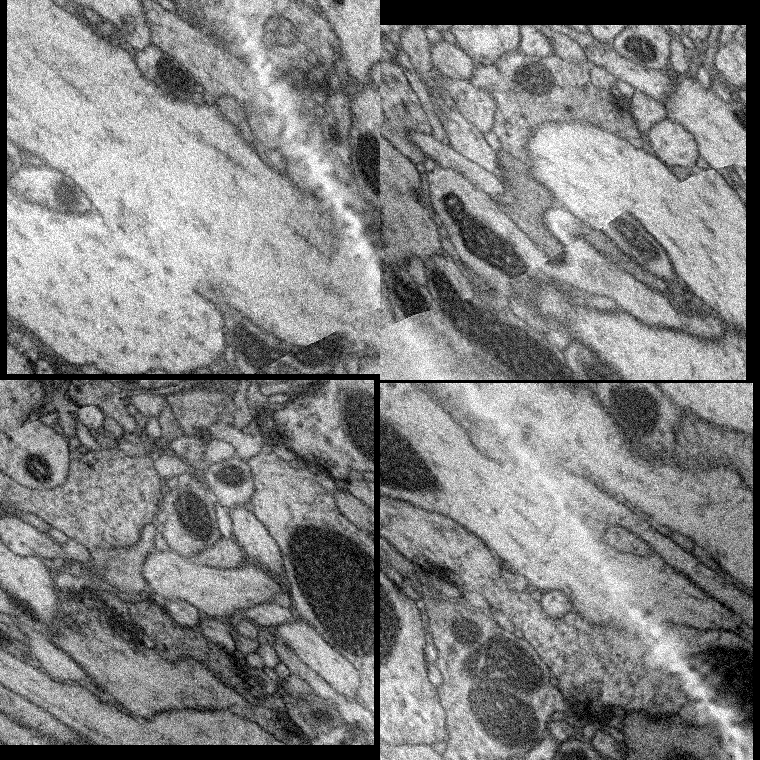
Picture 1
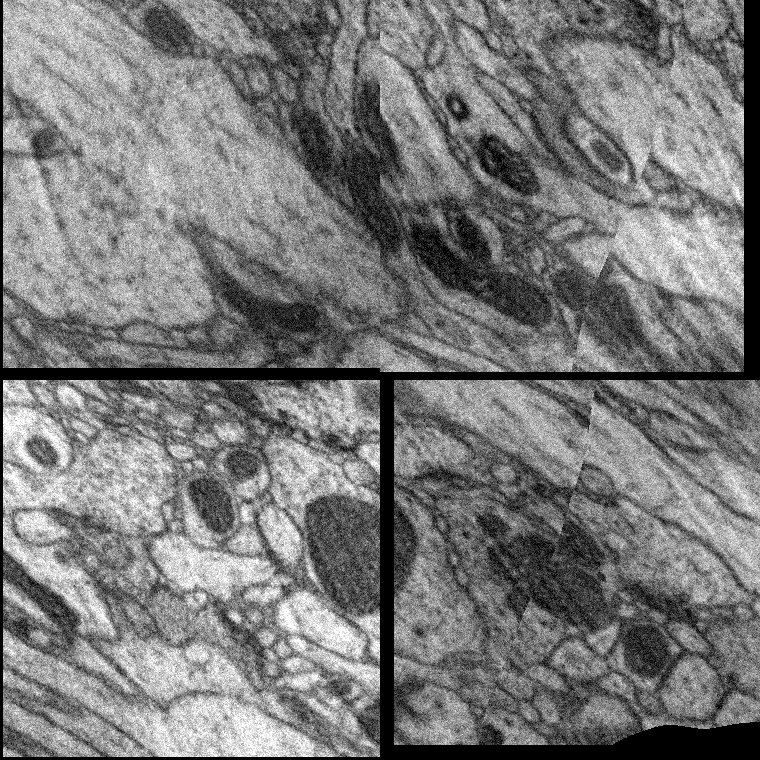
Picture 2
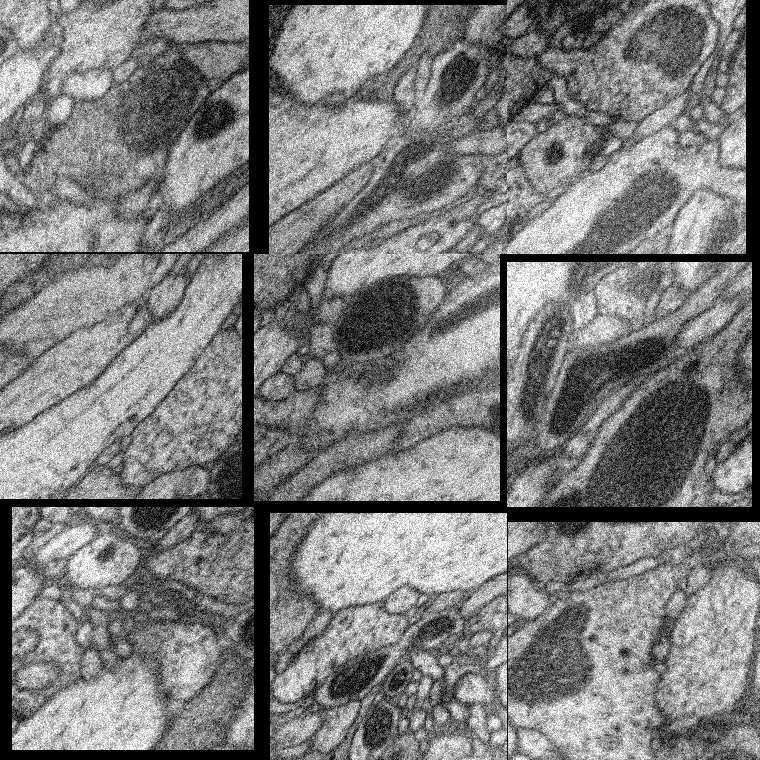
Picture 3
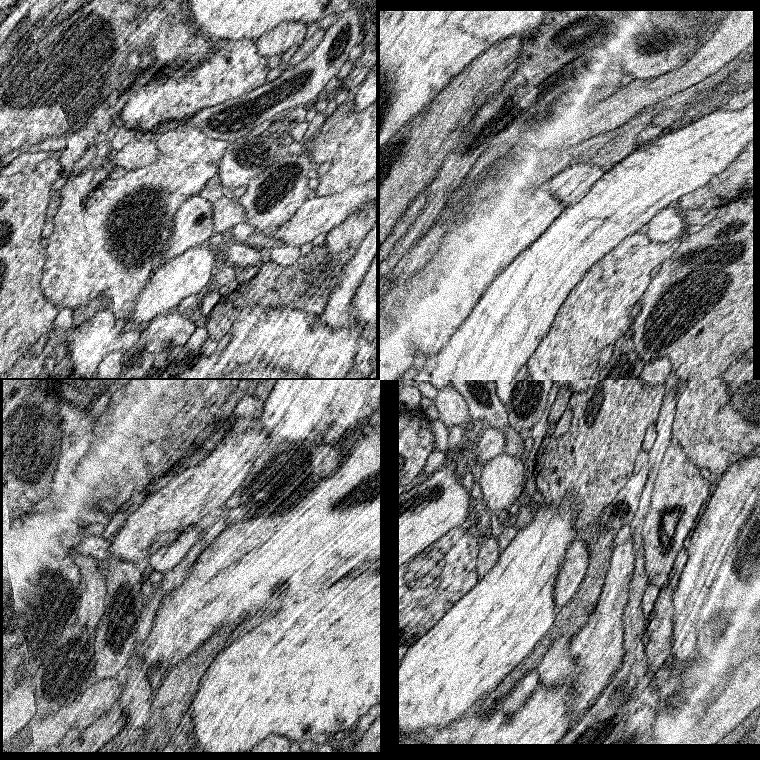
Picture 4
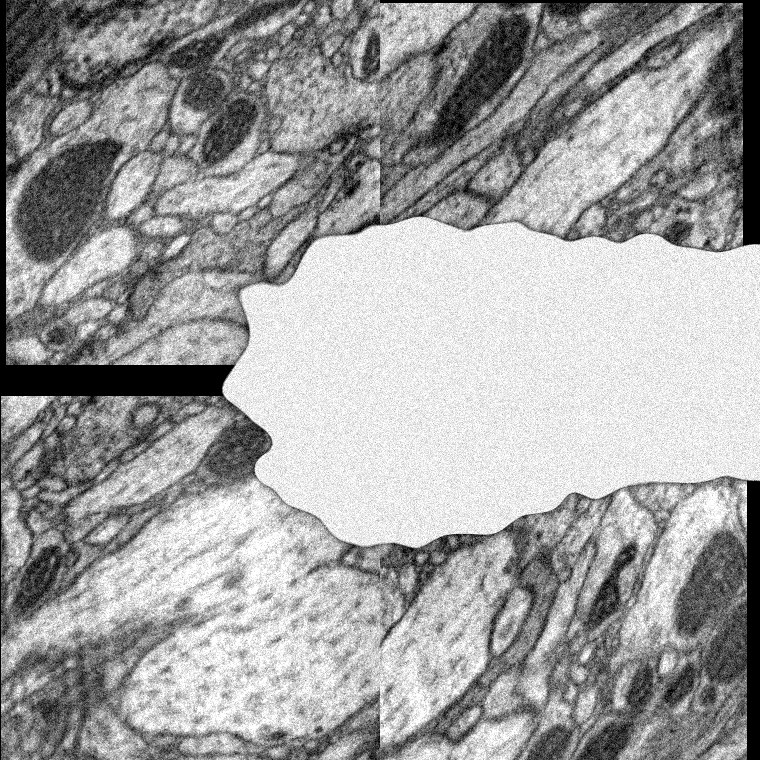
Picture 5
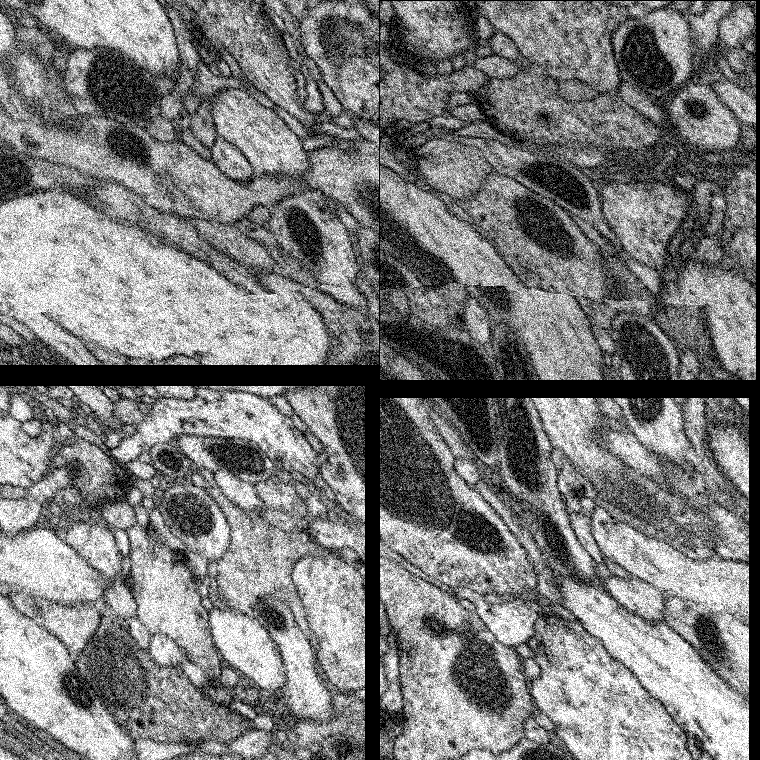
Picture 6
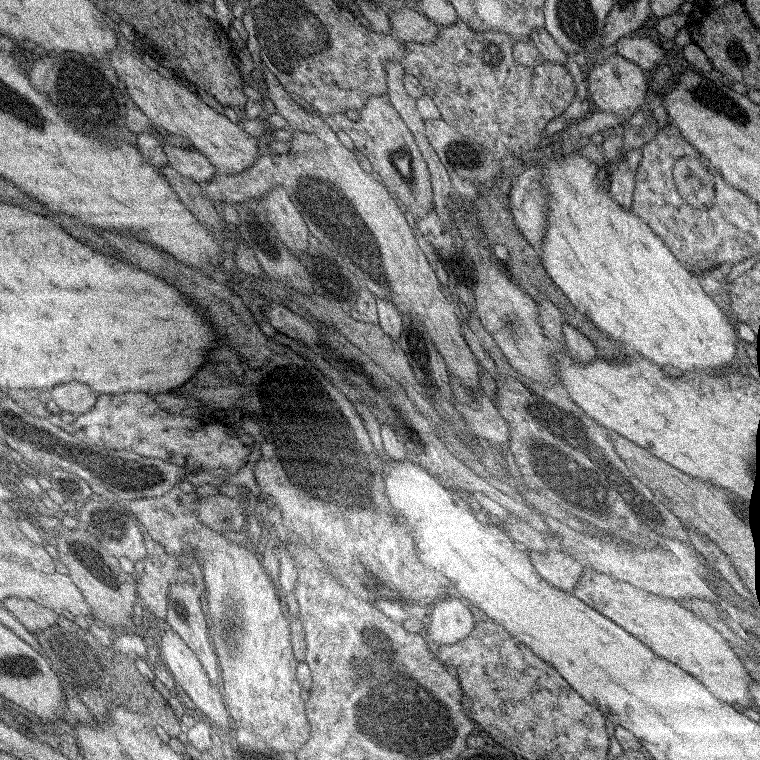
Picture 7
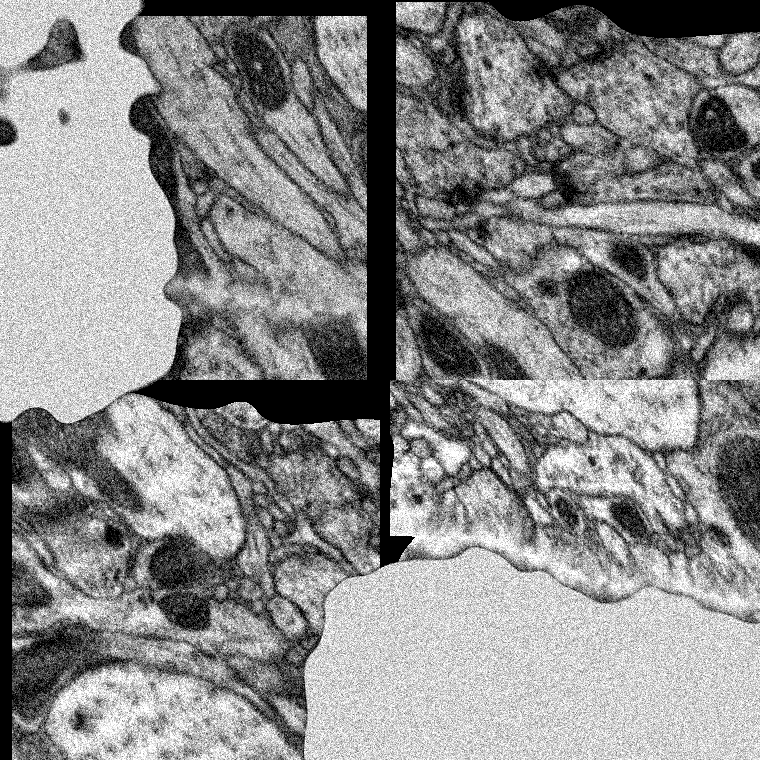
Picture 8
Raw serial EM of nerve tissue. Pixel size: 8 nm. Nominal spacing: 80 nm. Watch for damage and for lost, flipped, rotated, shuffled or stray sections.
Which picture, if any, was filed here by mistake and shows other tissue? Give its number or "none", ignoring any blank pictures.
none

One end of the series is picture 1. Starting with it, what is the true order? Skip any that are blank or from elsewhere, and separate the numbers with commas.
1, 2, 5, 4, 7, 3, 6, 8

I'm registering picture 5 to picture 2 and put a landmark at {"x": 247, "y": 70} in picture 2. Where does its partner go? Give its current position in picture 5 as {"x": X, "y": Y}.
{"x": 123, "y": 512}

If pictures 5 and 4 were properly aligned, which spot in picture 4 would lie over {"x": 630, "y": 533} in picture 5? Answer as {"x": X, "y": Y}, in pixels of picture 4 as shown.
{"x": 679, "y": 491}

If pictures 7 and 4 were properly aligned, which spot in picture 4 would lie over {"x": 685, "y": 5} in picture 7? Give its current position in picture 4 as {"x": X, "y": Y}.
{"x": 438, "y": 408}

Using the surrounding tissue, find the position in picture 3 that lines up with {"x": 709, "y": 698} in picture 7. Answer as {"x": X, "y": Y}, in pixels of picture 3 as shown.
{"x": 32, "y": 423}

